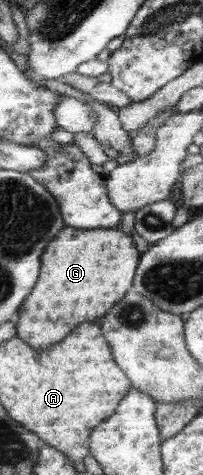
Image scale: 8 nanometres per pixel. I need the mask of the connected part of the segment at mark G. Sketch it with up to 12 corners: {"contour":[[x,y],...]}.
{"contour":[[65,226],[18,312],[33,347],[107,315],[142,252],[120,227]]}

